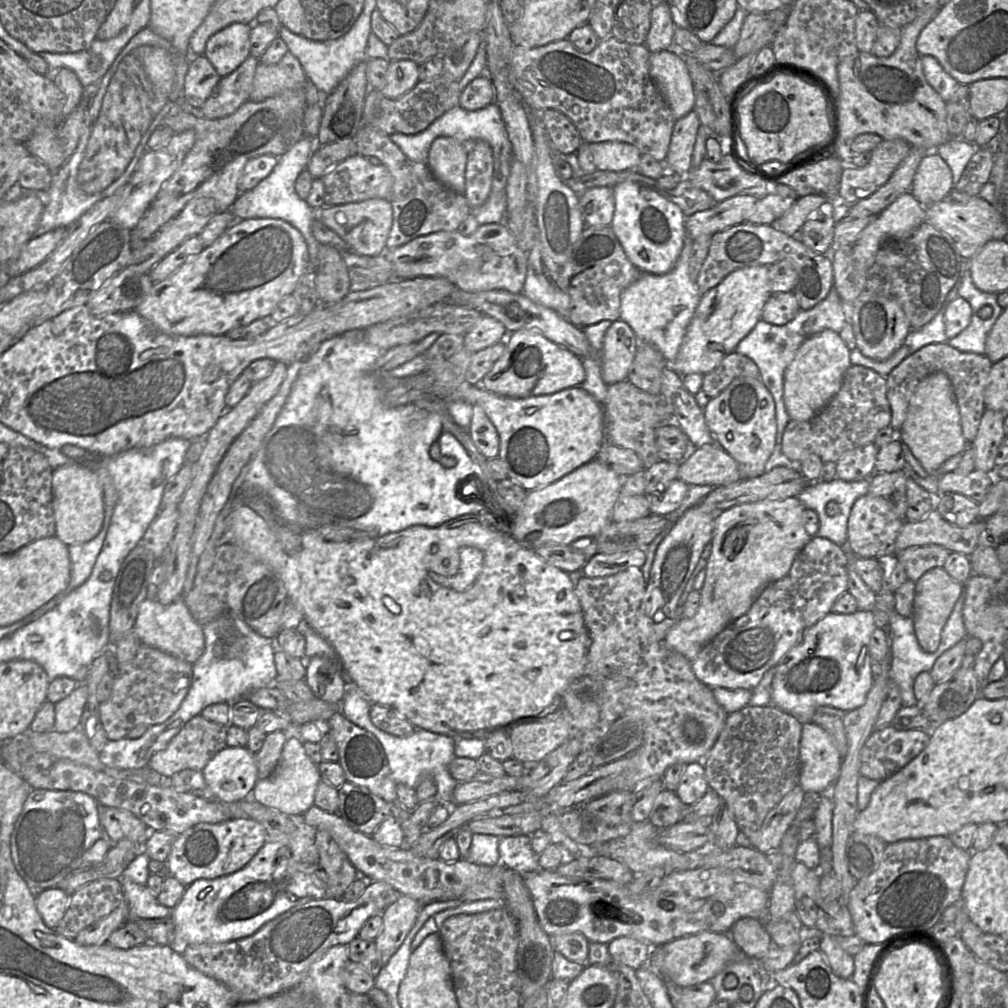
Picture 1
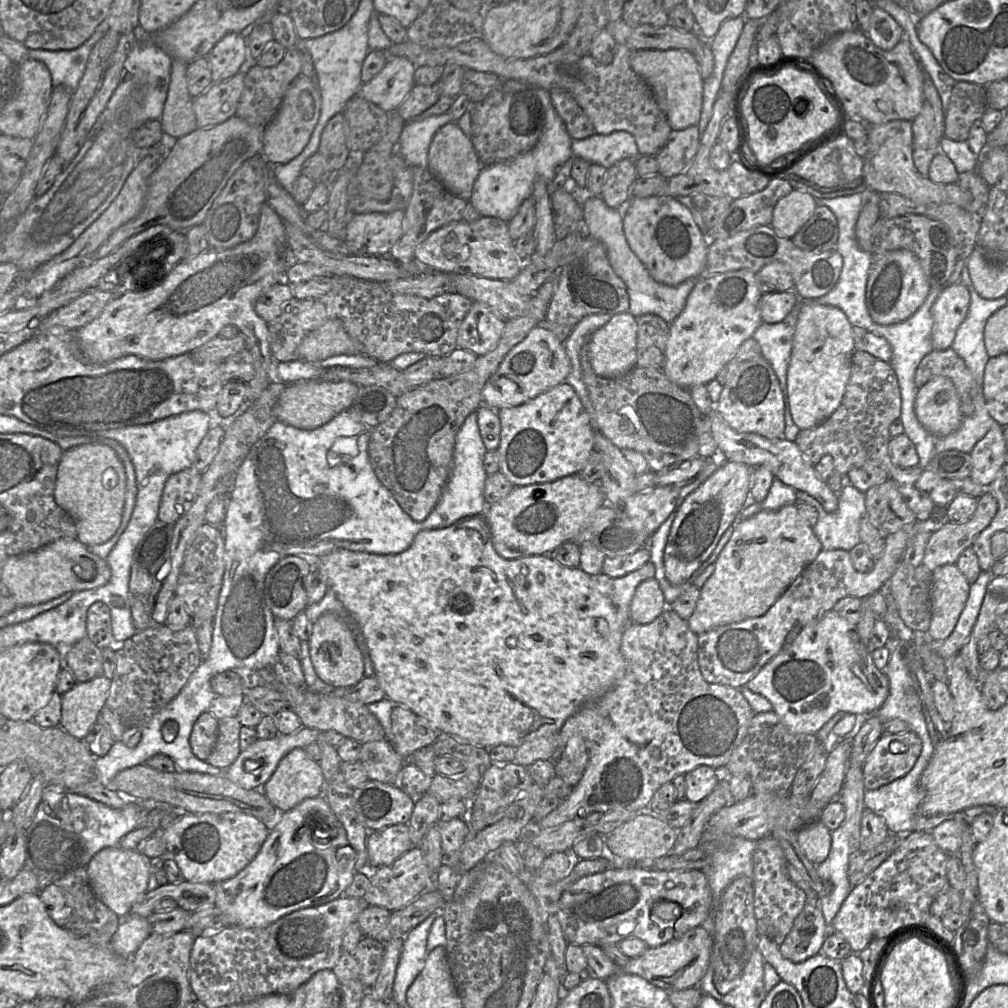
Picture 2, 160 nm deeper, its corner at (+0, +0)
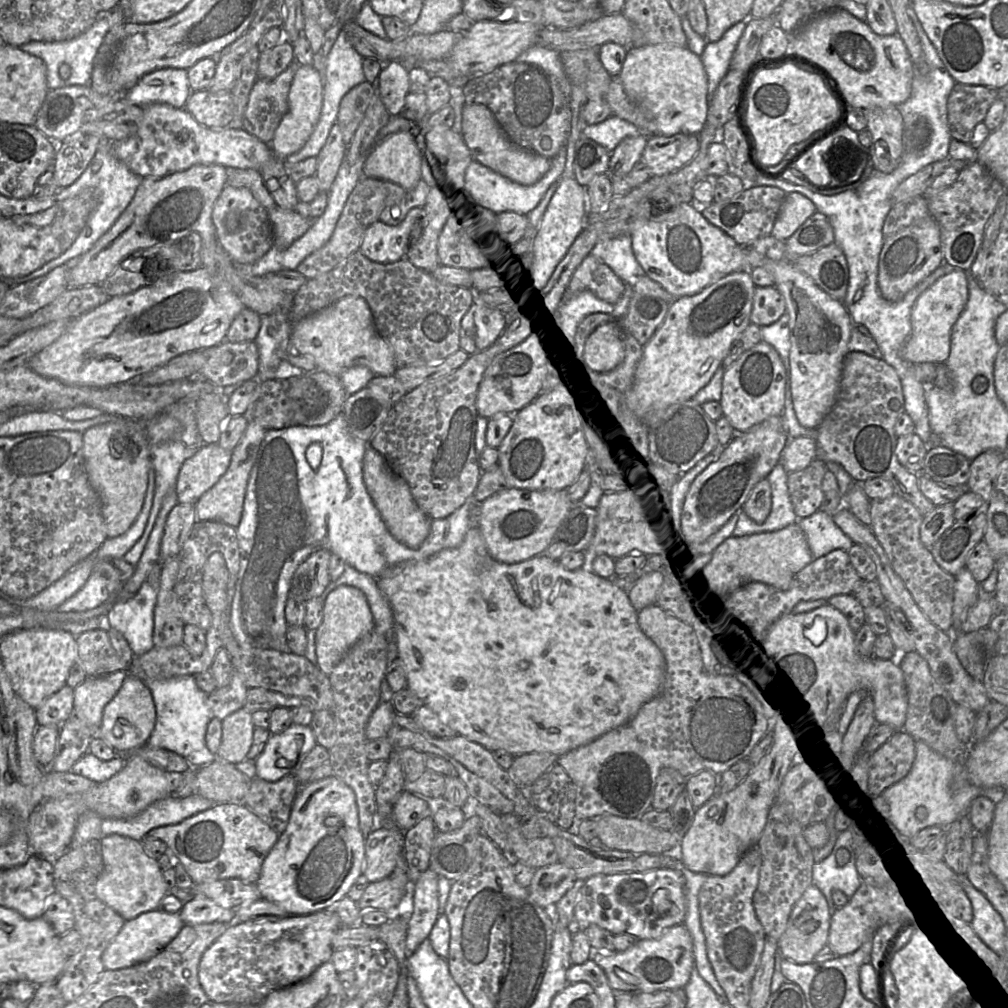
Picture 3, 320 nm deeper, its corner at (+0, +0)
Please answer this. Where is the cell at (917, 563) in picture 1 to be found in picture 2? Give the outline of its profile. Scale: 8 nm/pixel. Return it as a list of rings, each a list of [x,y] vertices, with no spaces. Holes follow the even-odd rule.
[[[985,492],[978,498],[977,509],[964,523],[945,520],[942,526],[933,532],[927,542],[922,564],[930,570],[946,564],[955,564],[961,553],[972,546],[998,510],[998,502],[992,493]]]

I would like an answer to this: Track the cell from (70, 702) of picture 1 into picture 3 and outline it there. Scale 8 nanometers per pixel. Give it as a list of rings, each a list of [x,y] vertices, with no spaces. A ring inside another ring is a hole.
[[[128,671],[88,677],[74,688],[73,715],[84,721],[97,735],[105,706],[119,691]]]

